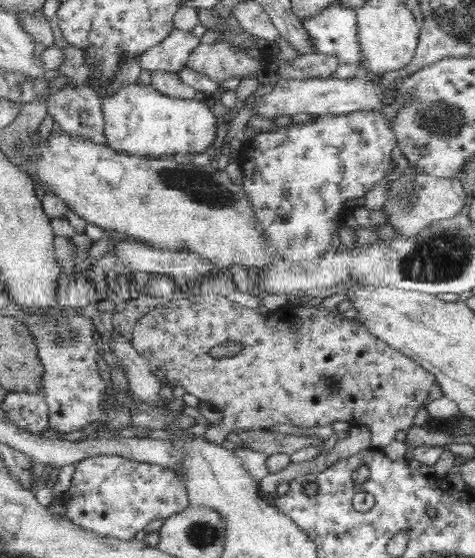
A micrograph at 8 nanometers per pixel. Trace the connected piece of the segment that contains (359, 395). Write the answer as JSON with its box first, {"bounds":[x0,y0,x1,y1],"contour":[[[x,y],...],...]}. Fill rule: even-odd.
{"bounds":[131,293,436,449],"contour":[[[216,293],[190,295],[190,297],[184,297],[184,299],[180,297],[180,299],[172,299],[172,301],[169,299],[161,301],[156,307],[152,308],[152,311],[149,311],[146,315],[135,321],[135,324],[132,326],[131,335],[132,346],[138,354],[146,358],[149,370],[158,380],[160,386],[162,385],[164,387],[164,385],[168,385],[172,389],[174,387],[182,387],[182,389],[185,389],[185,393],[195,395],[201,401],[208,401],[216,409],[220,409],[223,412],[222,419],[215,424],[211,424],[203,435],[204,441],[212,445],[220,445],[230,433],[240,433],[240,431],[248,431],[248,429],[258,430],[259,428],[269,428],[274,430],[278,424],[313,428],[330,425],[335,421],[355,421],[368,426],[368,429],[371,431],[371,447],[381,449],[388,447],[395,440],[397,431],[413,426],[414,415],[418,413],[418,409],[420,409],[420,406],[423,405],[423,402],[430,395],[430,389],[436,385],[436,376],[432,372],[426,370],[415,359],[392,349],[386,343],[380,342],[374,336],[369,335],[368,330],[357,319],[346,318],[340,312],[337,315],[330,315],[330,310],[328,311],[321,306],[290,304],[290,302],[287,302],[287,304],[281,307],[279,306],[278,309],[269,311],[268,315],[264,317],[262,311],[250,309],[242,305],[233,296],[218,295]],[[226,341],[240,342],[244,346],[244,349],[234,356],[212,357],[210,351]]]}

